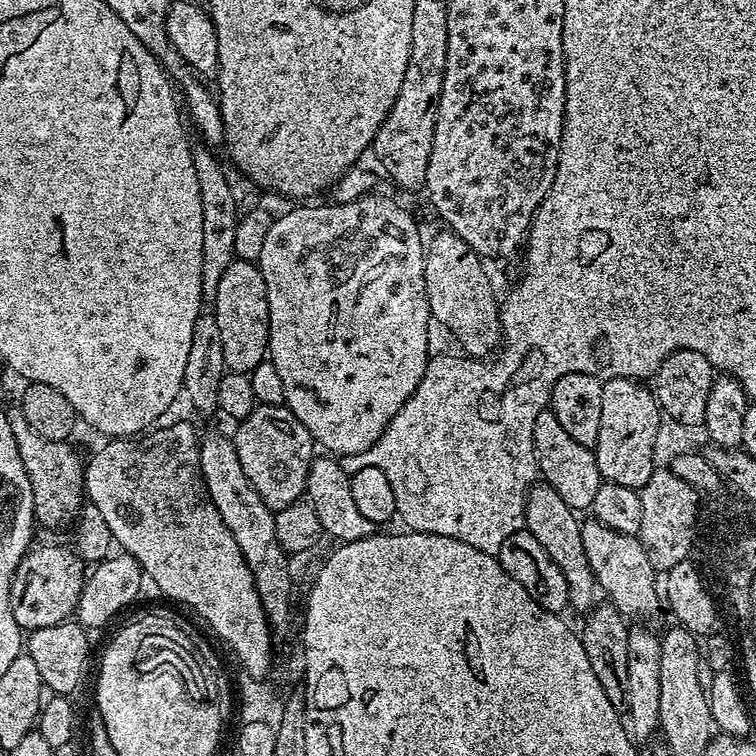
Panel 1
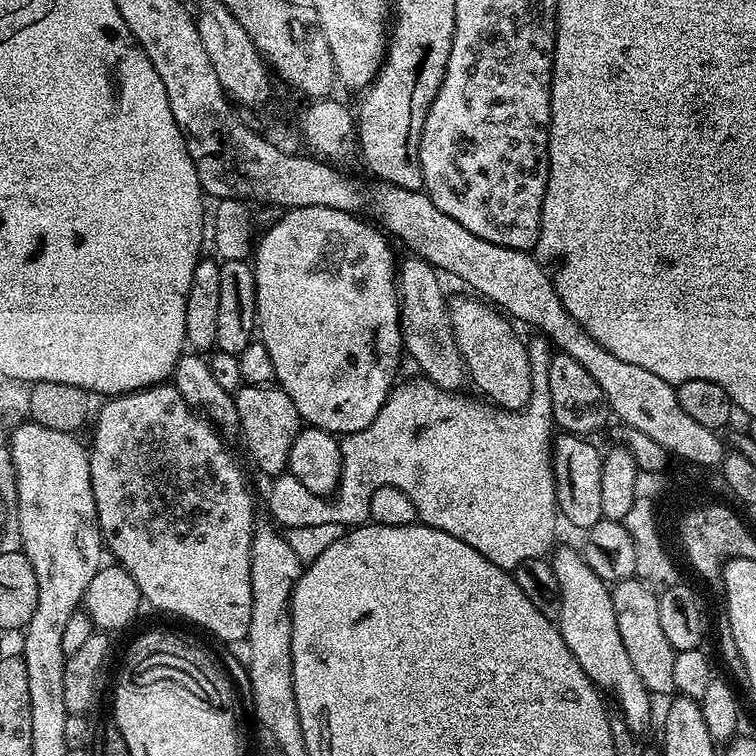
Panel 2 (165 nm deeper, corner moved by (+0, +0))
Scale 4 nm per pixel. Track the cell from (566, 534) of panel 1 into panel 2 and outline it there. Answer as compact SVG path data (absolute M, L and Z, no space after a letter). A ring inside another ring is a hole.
M557 547L550 563L554 578L558 578L558 590L562 590L558 627L566 646L570 646L570 654L578 658L582 670L586 670L597 688L607 695L609 692L616 699L615 707L626 718L630 730L643 734L652 716L654 697L642 678L638 678L638 670L634 670L630 654L626 654L626 646L622 646L622 634L618 634L618 618L614 618L611 587L605 580L598 578L594 570L590 570L583 551L575 547Z

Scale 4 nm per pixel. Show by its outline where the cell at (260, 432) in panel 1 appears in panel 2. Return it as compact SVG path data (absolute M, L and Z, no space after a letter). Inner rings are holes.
M244 384L234 393L234 399L240 419L239 435L244 436L244 444L253 462L268 478L281 475L288 467L290 446L294 446L294 438L302 427L298 410L294 410L294 402L290 402L290 394L286 394L279 386L259 388L253 384Z

